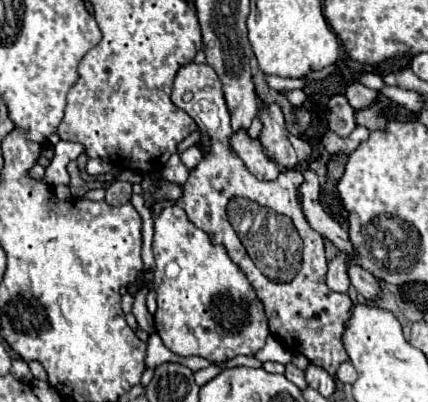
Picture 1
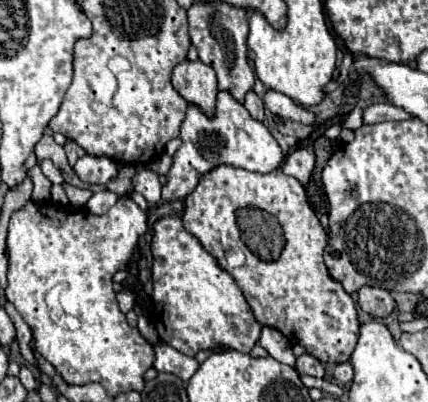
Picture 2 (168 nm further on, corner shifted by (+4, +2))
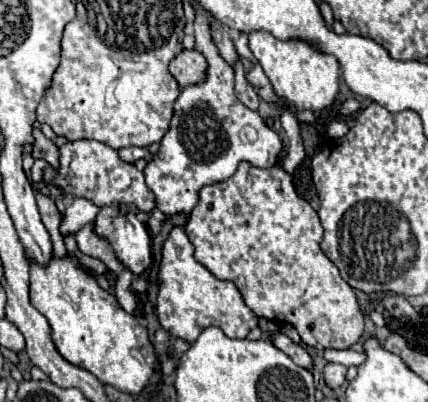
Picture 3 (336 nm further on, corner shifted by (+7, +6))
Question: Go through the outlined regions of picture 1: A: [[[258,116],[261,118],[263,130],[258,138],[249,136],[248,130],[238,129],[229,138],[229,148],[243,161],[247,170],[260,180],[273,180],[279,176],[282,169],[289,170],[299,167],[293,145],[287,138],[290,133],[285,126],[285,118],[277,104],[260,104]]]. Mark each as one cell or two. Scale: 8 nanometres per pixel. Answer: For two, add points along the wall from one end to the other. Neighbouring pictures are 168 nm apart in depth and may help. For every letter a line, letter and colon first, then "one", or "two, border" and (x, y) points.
A: two, border (258, 138), (265, 153), (282, 168)

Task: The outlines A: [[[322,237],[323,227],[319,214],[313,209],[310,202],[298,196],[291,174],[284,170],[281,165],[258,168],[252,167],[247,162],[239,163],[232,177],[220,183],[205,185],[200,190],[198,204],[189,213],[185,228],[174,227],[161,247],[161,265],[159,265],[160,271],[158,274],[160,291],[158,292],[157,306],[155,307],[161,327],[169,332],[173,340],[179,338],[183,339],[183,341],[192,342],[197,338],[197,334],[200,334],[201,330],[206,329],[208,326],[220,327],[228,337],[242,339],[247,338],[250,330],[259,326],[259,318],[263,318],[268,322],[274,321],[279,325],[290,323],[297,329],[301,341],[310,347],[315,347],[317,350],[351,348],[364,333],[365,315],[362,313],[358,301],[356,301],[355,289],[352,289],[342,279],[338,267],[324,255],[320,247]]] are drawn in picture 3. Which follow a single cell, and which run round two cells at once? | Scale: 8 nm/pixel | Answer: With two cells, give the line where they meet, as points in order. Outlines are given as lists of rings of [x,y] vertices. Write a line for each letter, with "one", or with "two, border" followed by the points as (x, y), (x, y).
A: two, border (185, 228), (185, 235), (194, 249), (193, 256), (218, 278), (231, 280), (258, 318)

